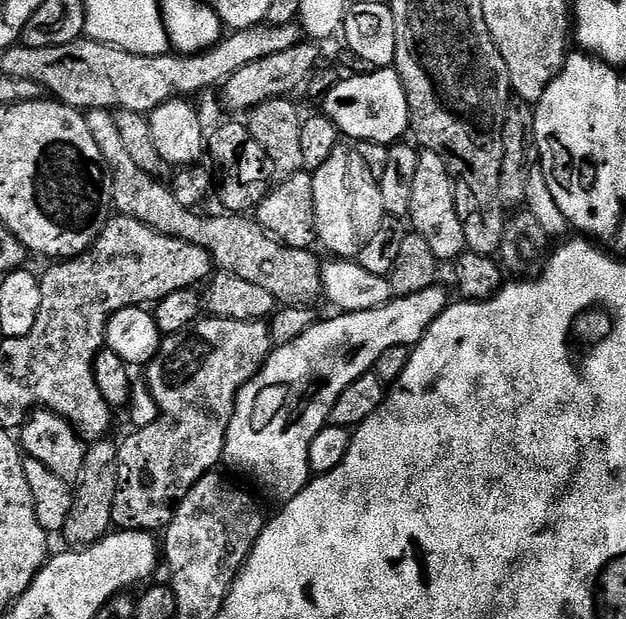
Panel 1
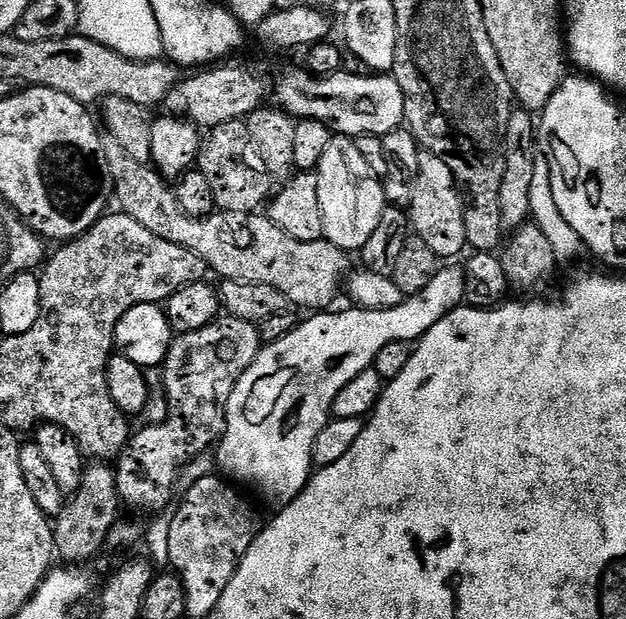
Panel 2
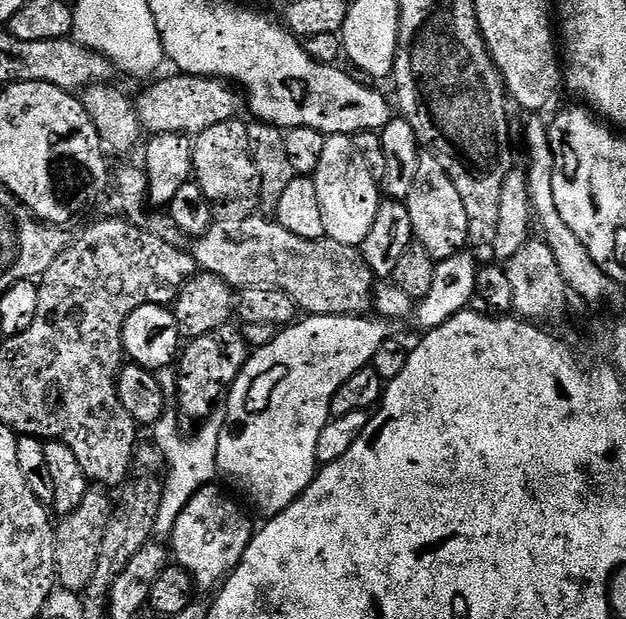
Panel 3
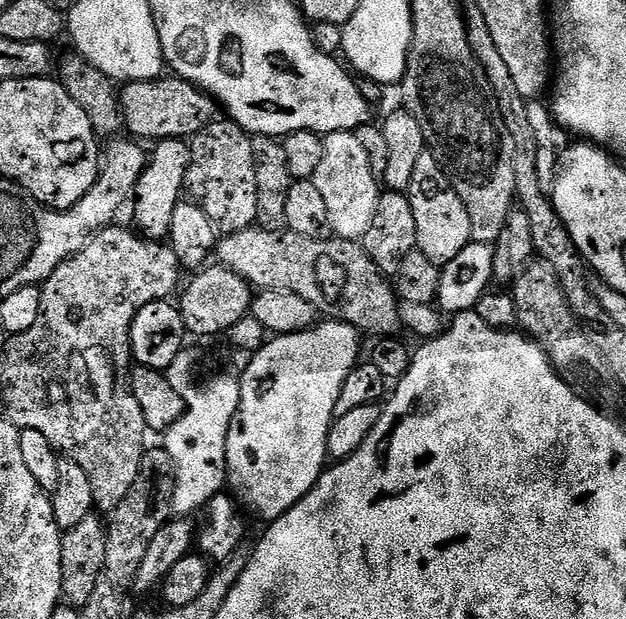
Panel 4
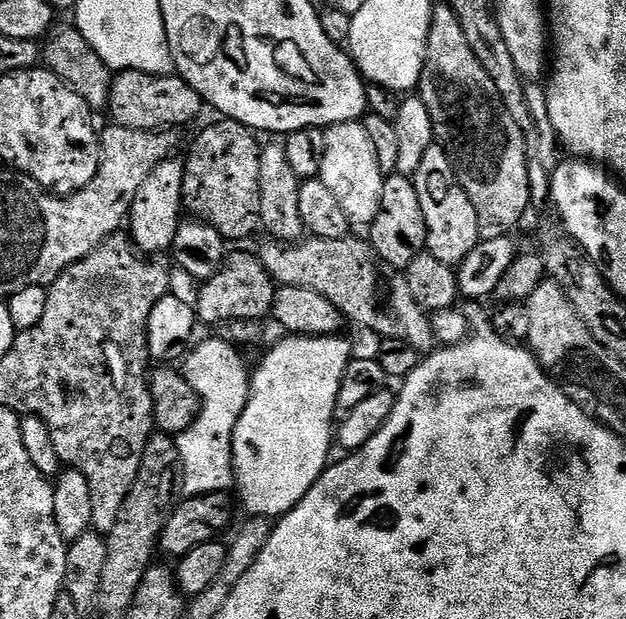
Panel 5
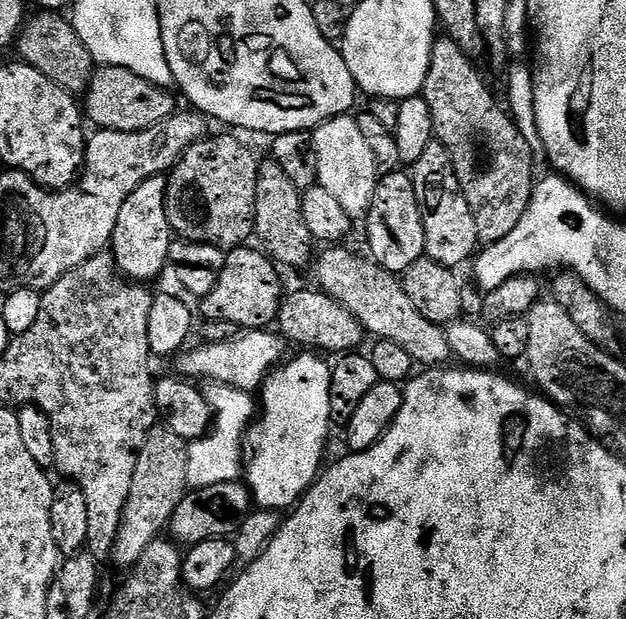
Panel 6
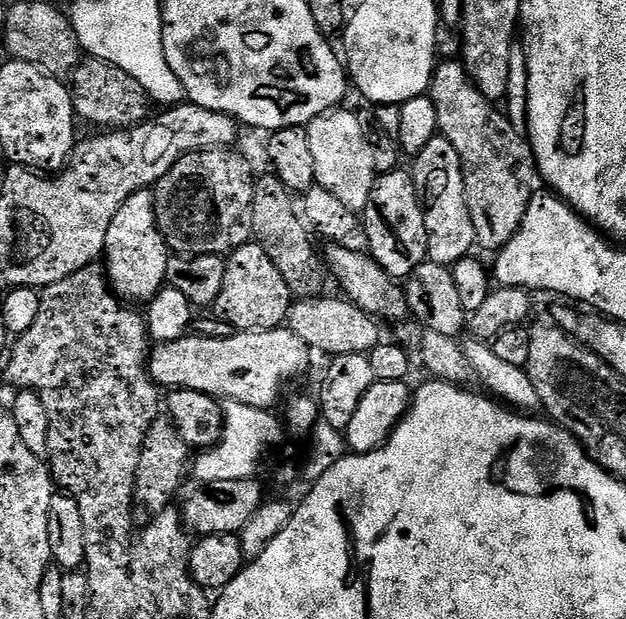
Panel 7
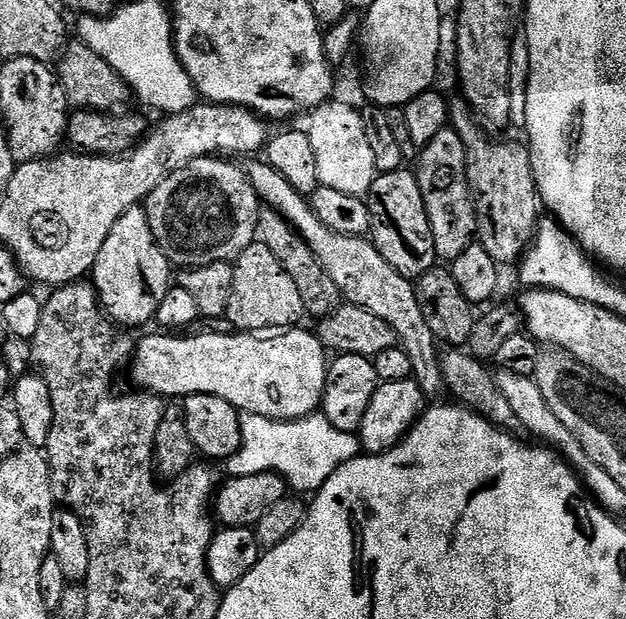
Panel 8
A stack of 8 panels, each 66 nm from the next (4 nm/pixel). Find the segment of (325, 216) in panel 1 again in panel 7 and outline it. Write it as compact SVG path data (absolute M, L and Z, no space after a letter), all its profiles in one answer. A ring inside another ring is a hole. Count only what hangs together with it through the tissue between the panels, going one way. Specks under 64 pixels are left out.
M344 110L323 112L306 125L314 158L314 174L319 187L330 190L330 194L360 214L370 198L370 190L378 175L374 166L374 150L370 142L366 142L365 121L359 120L352 112L340 111Z

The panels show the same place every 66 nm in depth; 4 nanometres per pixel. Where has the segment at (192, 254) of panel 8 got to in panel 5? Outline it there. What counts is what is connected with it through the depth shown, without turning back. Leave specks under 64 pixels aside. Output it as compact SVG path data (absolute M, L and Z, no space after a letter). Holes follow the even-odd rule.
M217 119L217 124L204 128L196 136L184 160L182 182L182 208L189 217L208 224L225 241L244 240L260 228L258 210L258 158L260 148L257 137L236 120Z

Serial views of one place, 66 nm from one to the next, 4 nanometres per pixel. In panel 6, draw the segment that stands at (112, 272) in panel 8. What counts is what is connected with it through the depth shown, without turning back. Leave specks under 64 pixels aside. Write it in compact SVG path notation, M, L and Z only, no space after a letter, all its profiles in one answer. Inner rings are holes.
M167 175L142 182L142 186L138 186L138 190L126 198L122 210L118 210L118 226L114 226L110 251L121 272L133 282L152 282L148 280L154 279L163 268L169 267L168 251L174 233L170 218L166 218L167 185Z

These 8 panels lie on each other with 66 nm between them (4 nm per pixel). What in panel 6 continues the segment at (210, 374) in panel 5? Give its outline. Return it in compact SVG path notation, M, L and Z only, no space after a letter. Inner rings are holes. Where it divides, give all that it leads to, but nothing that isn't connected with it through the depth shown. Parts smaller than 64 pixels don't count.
M209 383L203 389L206 402L212 408L212 426L202 438L188 444L186 478L189 489L218 486L218 482L234 482L242 476L244 464L244 433L258 412L253 393L243 392L229 384Z

